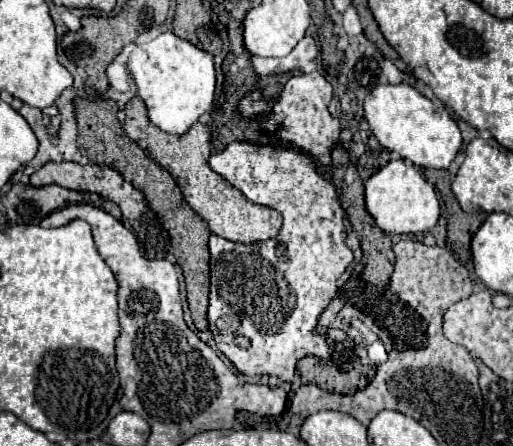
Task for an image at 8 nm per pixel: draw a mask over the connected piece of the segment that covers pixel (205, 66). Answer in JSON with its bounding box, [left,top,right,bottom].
[128,31,214,133]

